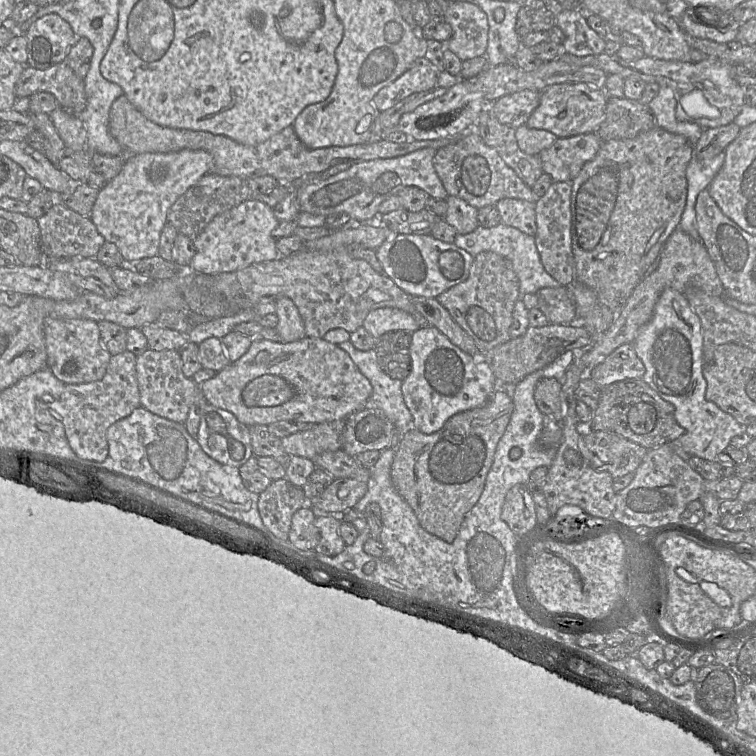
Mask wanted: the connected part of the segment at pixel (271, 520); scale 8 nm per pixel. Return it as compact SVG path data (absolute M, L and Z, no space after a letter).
M284 477L272 481L259 494L258 511L264 525L279 538L287 540L293 514L307 504L303 488Z

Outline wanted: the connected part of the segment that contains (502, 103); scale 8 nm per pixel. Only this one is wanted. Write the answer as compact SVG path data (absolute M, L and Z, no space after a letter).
M521 90L507 94L492 103L492 112L497 120L514 129L527 123L540 103L541 92Z

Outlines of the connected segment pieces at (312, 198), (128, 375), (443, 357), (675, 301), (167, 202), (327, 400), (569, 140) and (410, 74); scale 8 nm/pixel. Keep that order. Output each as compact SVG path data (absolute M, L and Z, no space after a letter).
M428 147L394 158L361 161L353 164L349 169L323 181L301 184L297 189L300 211L323 216L329 216L335 213L346 213L354 222L368 223L377 220L379 216L378 208L383 201L392 195L397 195L397 193L406 186L416 186L427 192L430 197L446 199L448 194L433 165L435 152L435 149Z
M125 350L110 358L101 380L83 384L66 384L61 396L51 403L64 423L71 448L81 458L103 461L109 454L108 428L118 420L129 416L141 406L136 375L136 355Z
M423 325L412 333L410 356L412 369L402 381L402 393L413 418L412 426L424 434L438 431L449 418L459 412L483 406L499 388L498 379L486 358L465 353L434 326Z
M673 288L664 289L651 320L638 332L633 345L645 366L642 379L664 400L674 405L675 419L685 429L677 444L690 455L718 461L718 455L730 445L731 439L746 432L747 426L706 399L702 328L685 294Z
M183 149L170 153L143 153L130 157L119 174L100 189L90 218L107 242L115 244L127 266L158 255L160 235L175 201L213 170L213 157L205 150Z
M305 337L290 343L253 338L249 350L240 359L229 363L200 387L210 405L231 412L248 427L268 426L281 420L319 424L347 419L365 407L372 394L370 381L350 356L338 345L315 337Z
M596 132L558 138L549 148L539 153L543 172L550 175L554 182L572 182L584 164L593 159L603 141Z
M420 55L394 82L383 87L374 96L374 107L379 112L391 108L413 93L437 86L438 70L424 55Z

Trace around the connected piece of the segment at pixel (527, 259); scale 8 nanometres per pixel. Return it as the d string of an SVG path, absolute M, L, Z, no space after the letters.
M499 223L490 228L478 225L474 231L468 234L457 234L454 243L473 257L481 252L491 251L510 260L519 279L520 299L525 294L536 294L542 288L556 288L561 286L561 284L545 270L537 250L535 237L525 234L514 227L503 223Z

